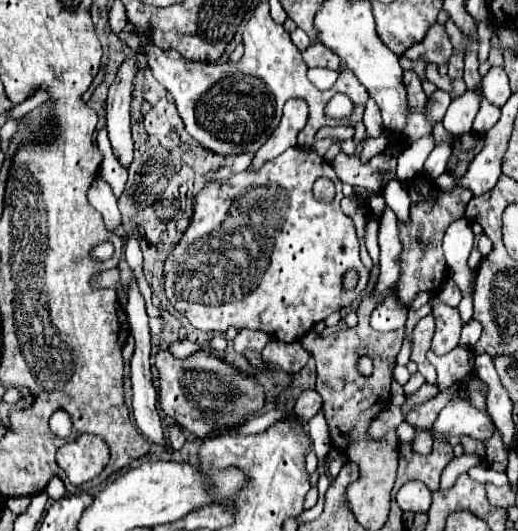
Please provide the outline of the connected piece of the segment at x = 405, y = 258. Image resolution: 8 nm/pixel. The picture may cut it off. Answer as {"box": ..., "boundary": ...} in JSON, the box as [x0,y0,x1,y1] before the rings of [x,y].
{"box":[391,183,473,305],"boundary":[[[409,183],[407,189],[413,199],[411,223],[409,225],[399,223],[401,241],[403,241],[403,253],[401,253],[403,271],[401,271],[401,279],[391,287],[397,291],[397,295],[401,297],[401,301],[405,305],[409,305],[419,291],[437,291],[441,281],[447,277],[447,263],[445,263],[445,255],[441,249],[441,239],[443,239],[443,233],[449,227],[449,223],[463,217],[465,205],[473,197],[473,193],[469,189],[455,187],[455,191],[451,191],[451,193],[441,193],[439,189],[433,189],[429,199],[421,201],[421,197],[417,197],[413,183]]]}

